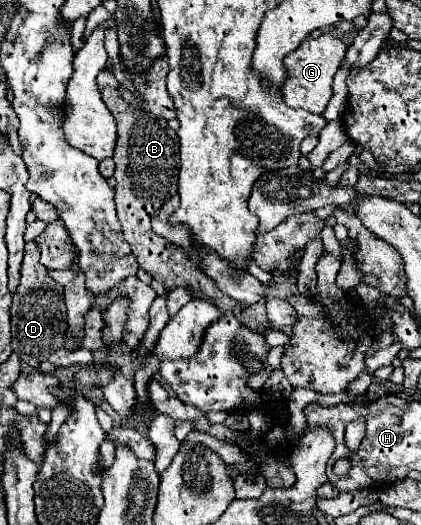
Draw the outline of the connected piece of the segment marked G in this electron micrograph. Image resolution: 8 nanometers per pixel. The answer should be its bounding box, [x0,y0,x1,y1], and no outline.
[283,33,347,113]

